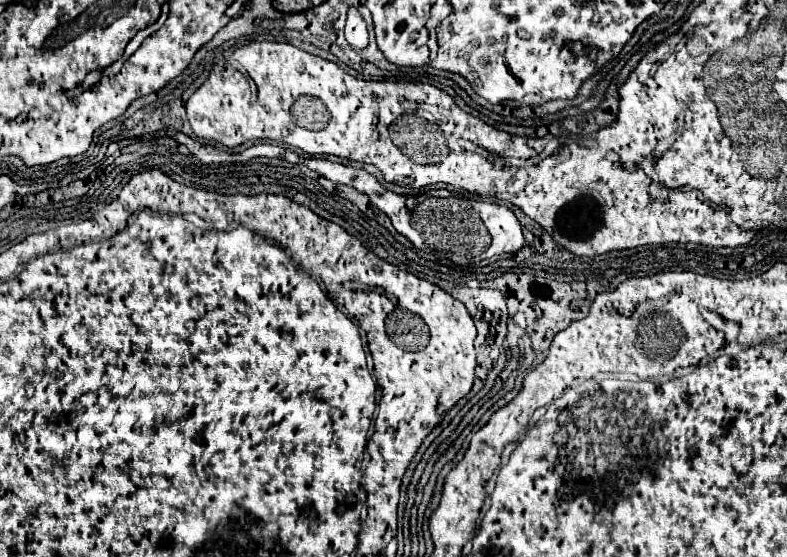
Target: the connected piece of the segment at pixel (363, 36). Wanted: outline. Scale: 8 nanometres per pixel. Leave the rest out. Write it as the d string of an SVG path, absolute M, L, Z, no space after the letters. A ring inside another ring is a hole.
M352 7L346 19L346 41L354 47L354 49L366 49L368 47L368 29L364 19L360 17L360 13Z

